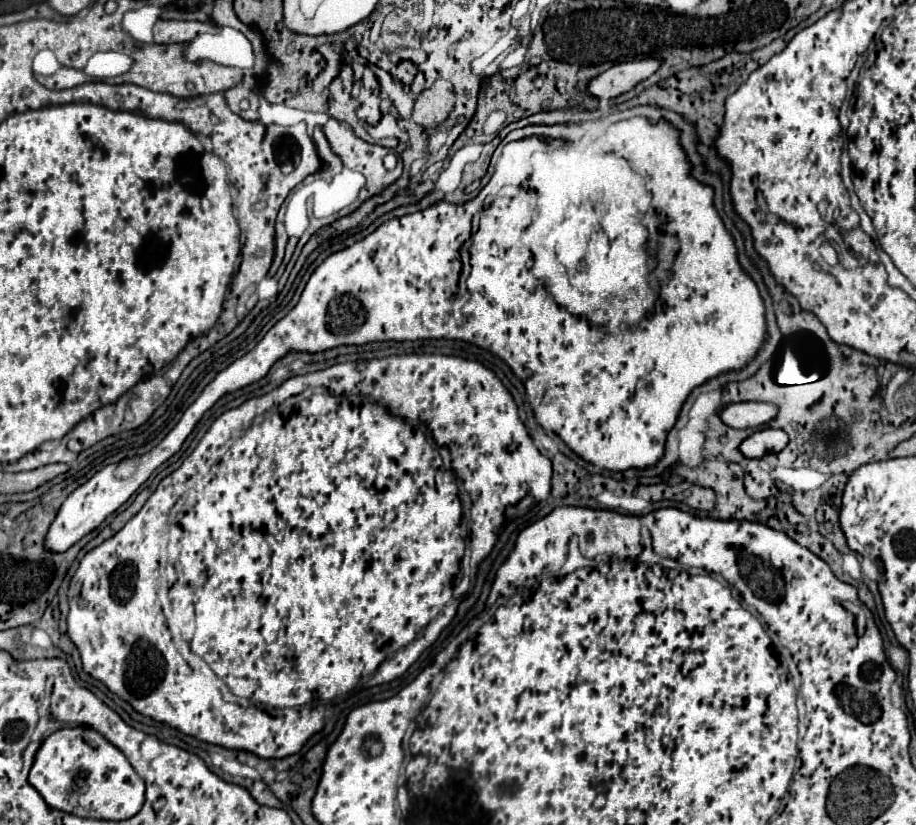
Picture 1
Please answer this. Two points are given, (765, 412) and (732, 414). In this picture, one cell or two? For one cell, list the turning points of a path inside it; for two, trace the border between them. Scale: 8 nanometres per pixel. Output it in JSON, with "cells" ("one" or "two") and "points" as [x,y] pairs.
{"cells":"one","points":[[747,416]]}

